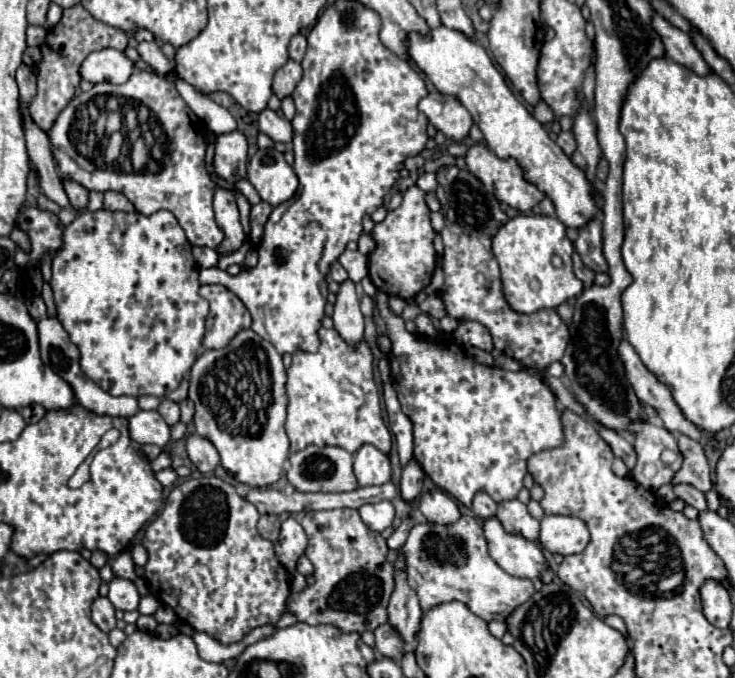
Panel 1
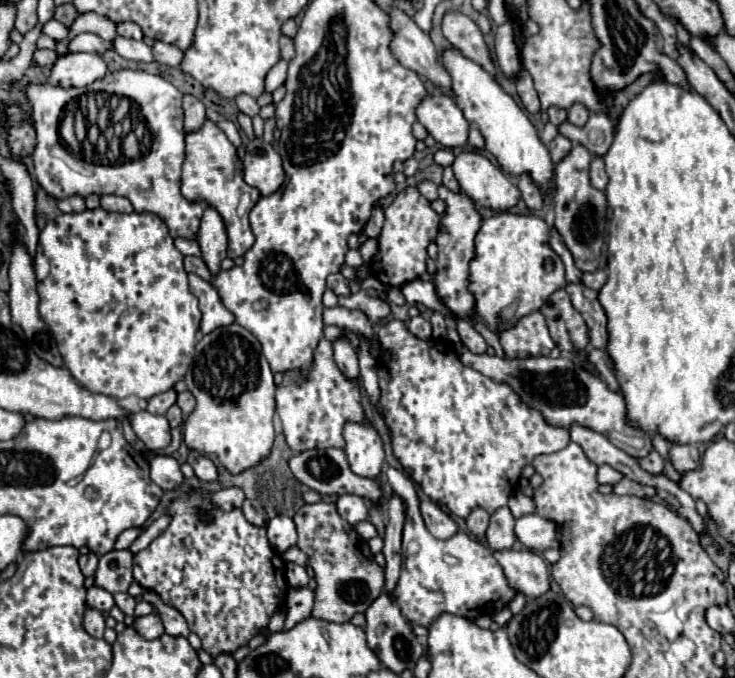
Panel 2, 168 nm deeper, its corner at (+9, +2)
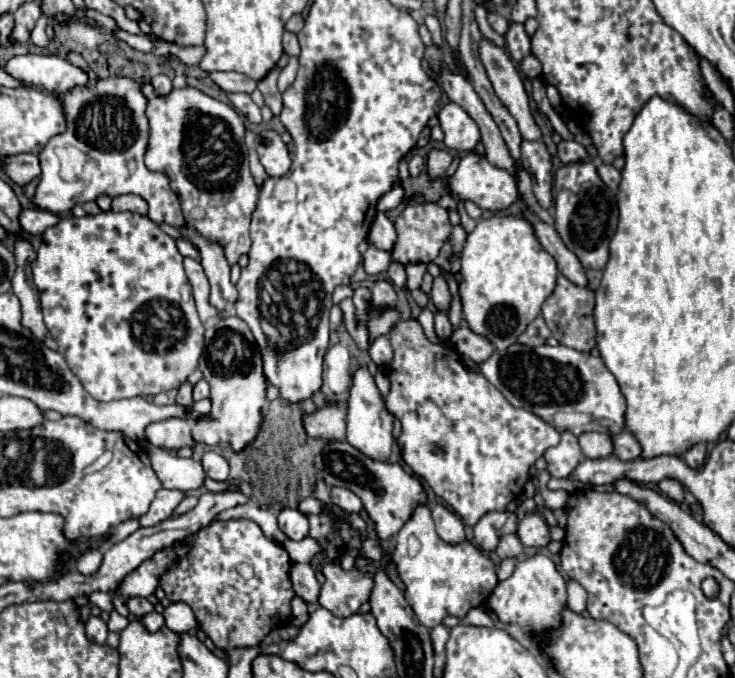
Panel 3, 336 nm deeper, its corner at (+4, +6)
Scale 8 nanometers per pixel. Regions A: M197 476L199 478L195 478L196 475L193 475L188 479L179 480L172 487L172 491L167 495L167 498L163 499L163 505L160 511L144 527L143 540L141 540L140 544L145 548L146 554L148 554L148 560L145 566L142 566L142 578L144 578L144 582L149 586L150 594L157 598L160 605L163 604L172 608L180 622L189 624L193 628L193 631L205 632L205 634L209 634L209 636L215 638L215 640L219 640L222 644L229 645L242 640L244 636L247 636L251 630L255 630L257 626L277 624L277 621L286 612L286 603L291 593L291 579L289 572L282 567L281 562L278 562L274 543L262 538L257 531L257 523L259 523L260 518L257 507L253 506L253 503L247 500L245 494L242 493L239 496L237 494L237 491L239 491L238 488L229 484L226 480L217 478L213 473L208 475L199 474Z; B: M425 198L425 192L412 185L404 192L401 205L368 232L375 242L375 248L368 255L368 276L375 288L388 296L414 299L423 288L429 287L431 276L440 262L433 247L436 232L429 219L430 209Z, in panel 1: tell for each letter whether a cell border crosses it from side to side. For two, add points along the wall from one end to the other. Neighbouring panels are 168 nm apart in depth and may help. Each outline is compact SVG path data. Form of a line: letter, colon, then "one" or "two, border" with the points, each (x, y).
A: one
B: one

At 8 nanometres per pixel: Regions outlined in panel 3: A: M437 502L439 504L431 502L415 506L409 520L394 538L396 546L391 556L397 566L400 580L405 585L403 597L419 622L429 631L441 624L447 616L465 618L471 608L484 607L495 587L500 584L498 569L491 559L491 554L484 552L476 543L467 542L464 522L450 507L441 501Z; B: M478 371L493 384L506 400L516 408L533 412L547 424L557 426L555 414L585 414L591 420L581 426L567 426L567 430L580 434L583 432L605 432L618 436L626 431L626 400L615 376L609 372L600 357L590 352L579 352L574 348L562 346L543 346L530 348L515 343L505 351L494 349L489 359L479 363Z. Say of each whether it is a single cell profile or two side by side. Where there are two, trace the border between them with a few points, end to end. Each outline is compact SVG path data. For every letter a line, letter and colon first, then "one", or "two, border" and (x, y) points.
A: two, border (429, 504), (436, 533), (449, 543), (464, 541)
B: one

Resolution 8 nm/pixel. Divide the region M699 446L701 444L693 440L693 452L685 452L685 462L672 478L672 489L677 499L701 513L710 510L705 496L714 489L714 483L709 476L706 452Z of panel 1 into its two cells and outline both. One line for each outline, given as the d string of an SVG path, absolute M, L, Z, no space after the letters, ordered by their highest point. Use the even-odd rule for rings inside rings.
M693 440L693 452L685 452L685 462L681 469L672 478L672 484L690 484L703 493L709 494L714 489L714 483L709 476L709 464L705 456L704 448Z
M673 484L673 492L675 497L681 499L686 505L691 505L699 512L705 512L709 509L707 500L705 499L706 493L693 487L690 484Z

